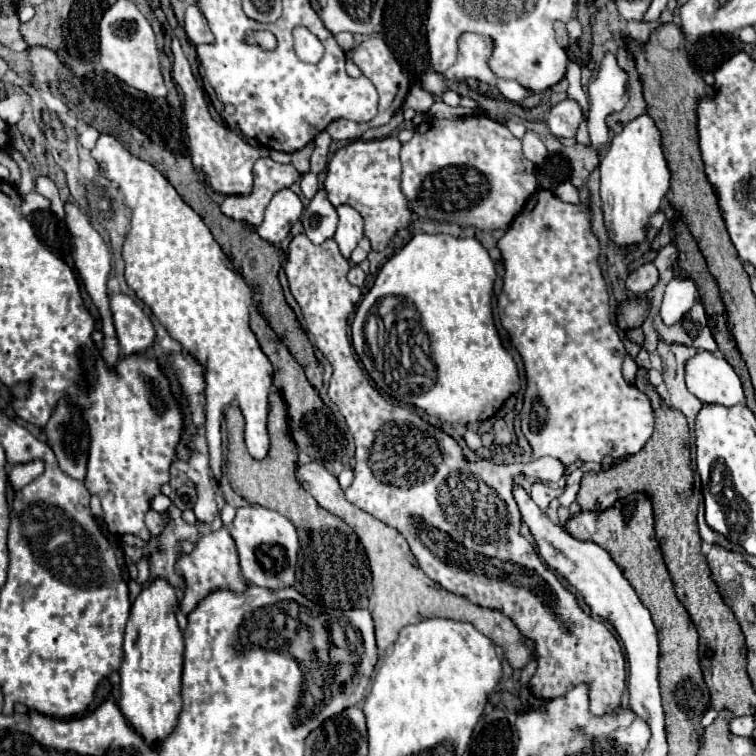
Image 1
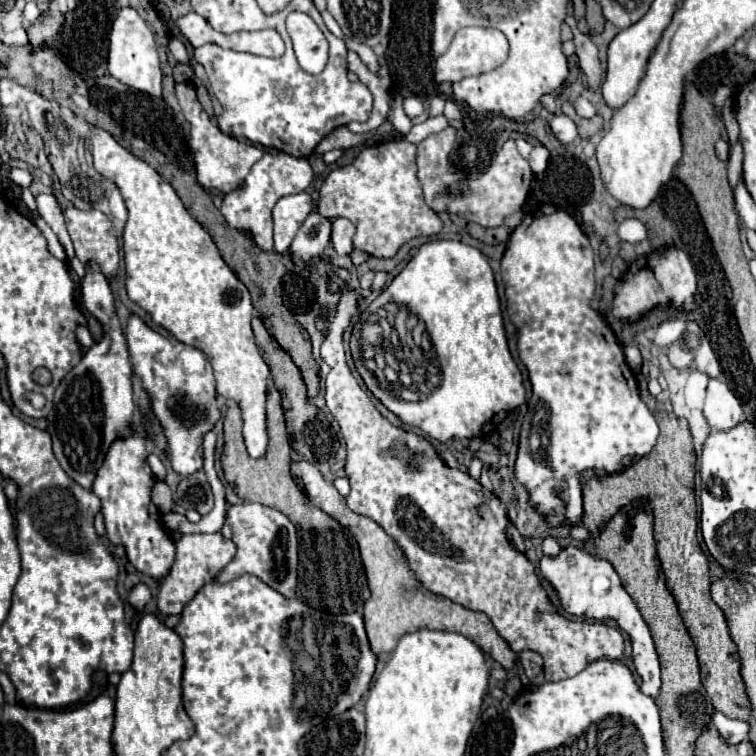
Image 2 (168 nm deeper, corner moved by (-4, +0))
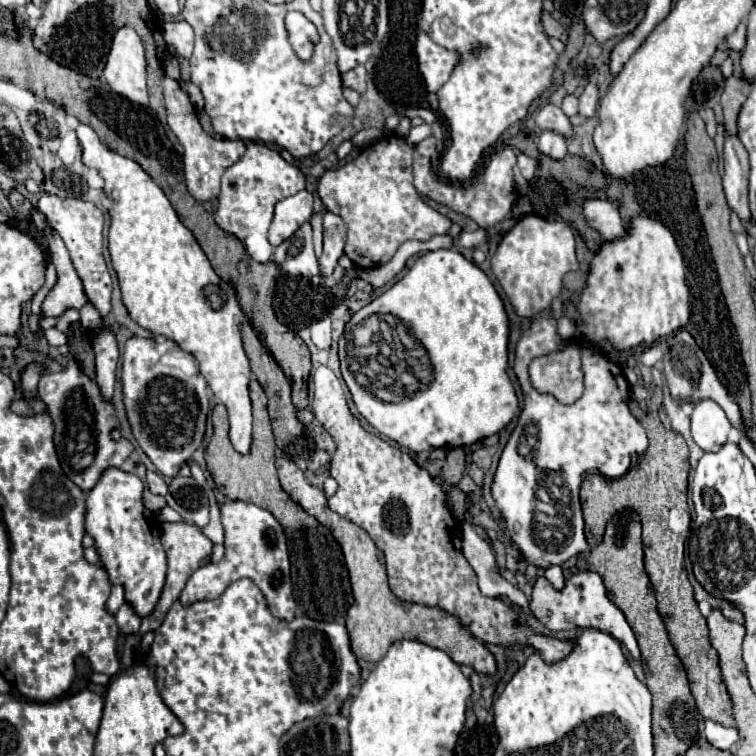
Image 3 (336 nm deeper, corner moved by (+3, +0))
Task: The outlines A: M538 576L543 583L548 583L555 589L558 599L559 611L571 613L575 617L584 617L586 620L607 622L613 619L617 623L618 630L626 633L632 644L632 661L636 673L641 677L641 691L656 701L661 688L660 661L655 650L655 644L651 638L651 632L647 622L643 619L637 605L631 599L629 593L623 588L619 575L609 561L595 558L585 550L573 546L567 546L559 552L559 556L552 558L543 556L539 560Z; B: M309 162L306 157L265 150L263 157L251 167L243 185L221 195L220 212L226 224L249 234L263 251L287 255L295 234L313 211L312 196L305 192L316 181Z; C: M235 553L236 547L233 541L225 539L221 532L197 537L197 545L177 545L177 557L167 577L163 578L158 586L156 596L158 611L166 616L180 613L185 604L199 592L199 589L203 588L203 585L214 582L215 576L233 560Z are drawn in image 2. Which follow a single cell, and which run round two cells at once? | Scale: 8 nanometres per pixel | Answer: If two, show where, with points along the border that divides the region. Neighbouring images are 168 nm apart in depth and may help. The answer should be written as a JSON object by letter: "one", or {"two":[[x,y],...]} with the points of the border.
{"A":"one","B":{"two":[[304,192],[286,194],[274,205],[271,213],[274,251]]},"C":"one"}

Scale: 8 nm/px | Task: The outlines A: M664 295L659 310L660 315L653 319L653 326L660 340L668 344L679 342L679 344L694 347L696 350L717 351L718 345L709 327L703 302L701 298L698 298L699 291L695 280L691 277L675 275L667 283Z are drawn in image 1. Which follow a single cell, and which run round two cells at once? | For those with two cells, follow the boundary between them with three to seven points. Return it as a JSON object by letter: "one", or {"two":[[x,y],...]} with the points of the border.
{"A":{"two":[[698,298],[682,317],[673,324],[665,324],[660,315]]}}

